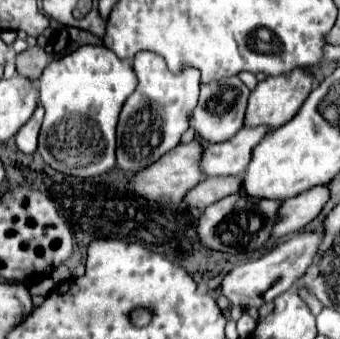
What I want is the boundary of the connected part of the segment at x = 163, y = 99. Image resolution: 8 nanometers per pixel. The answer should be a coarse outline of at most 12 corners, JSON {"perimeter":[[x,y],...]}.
{"perimeter":[[138,53],[116,165],[138,173],[174,149],[200,73]]}

